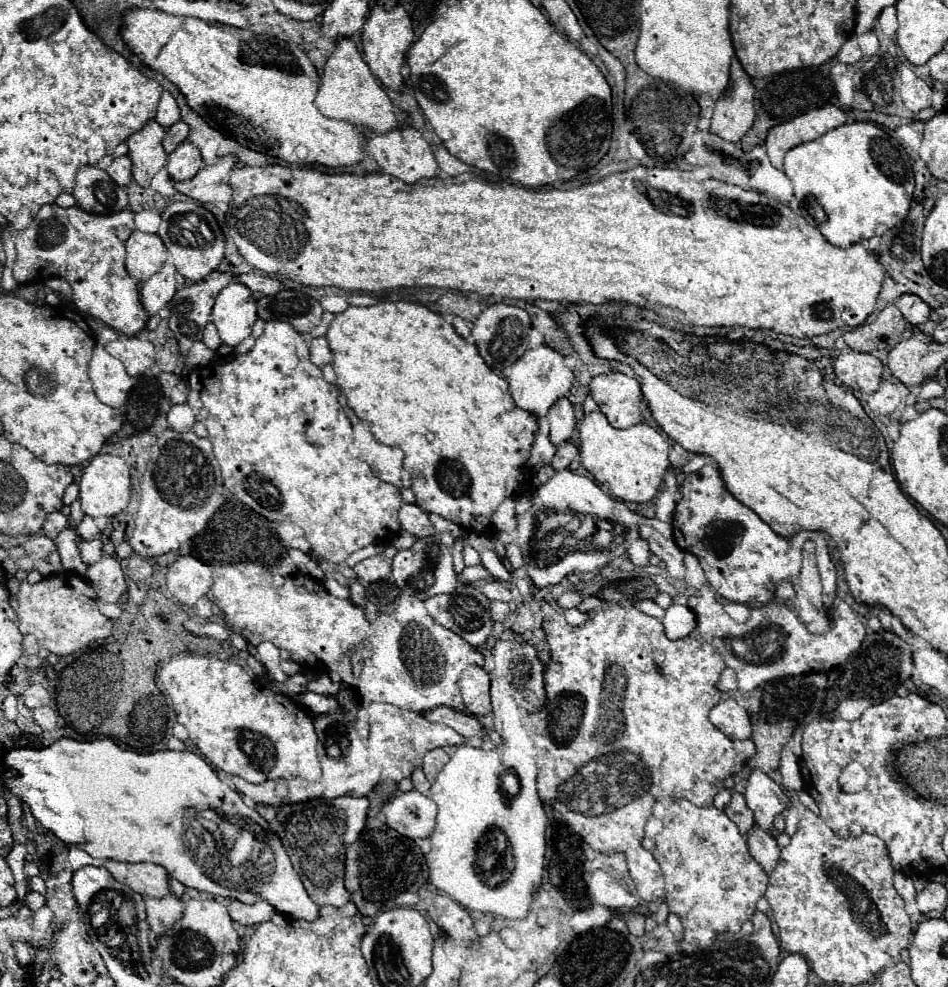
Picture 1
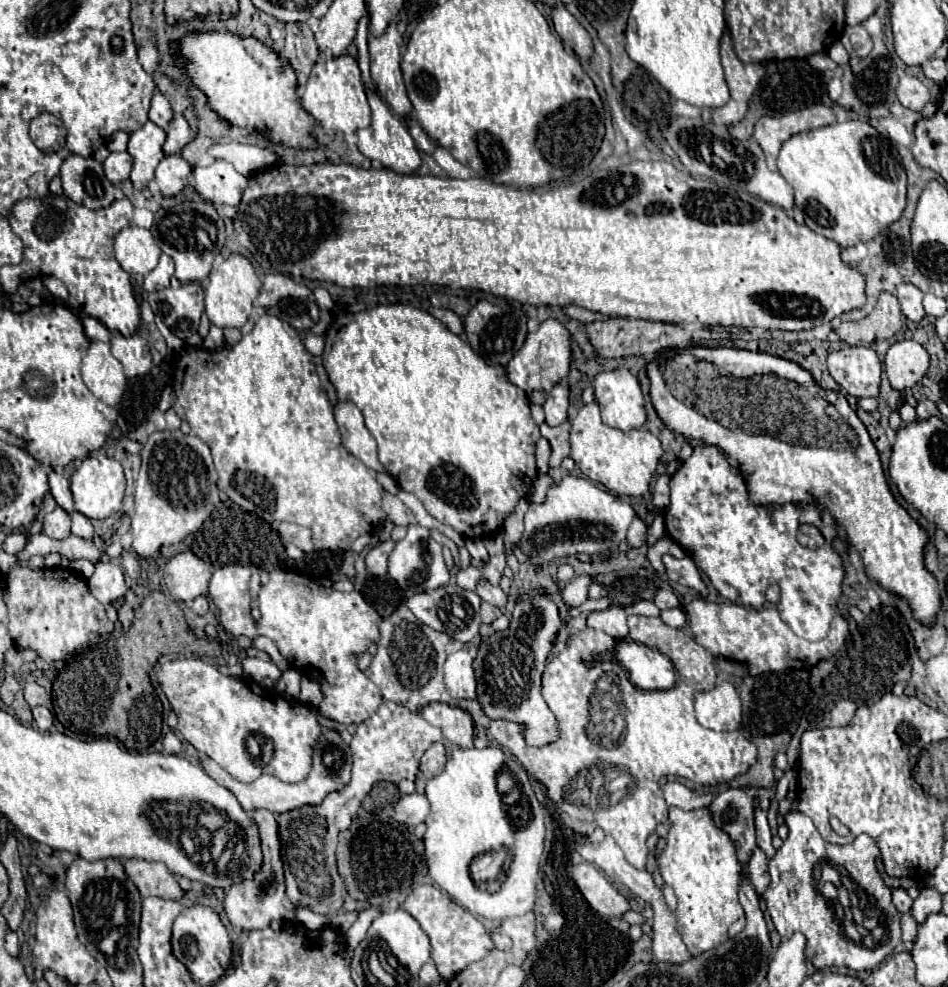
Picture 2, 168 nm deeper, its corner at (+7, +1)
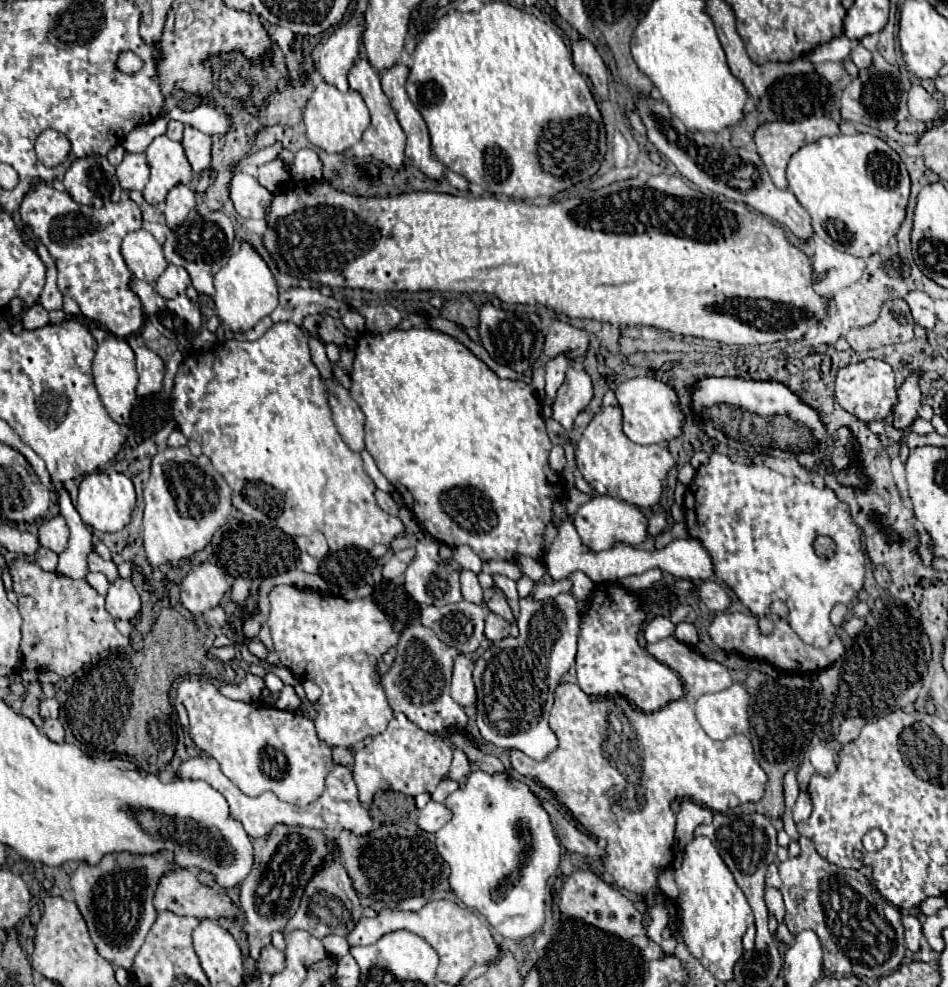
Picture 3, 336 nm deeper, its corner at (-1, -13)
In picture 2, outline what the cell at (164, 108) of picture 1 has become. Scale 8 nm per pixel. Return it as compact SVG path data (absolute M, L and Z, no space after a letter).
M157 92L157 94L153 96L153 100L151 100L149 120L151 120L151 122L155 122L157 126L165 128L165 126L171 122L171 118L173 118L173 110L171 110L171 106L169 106L167 98L165 98L163 94L159 94L159 92Z

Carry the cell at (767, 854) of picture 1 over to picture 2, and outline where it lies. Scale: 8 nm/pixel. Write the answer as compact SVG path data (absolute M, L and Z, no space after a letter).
M755 848L753 856L749 860L749 880L755 888L755 892L759 894L759 898L763 900L763 894L769 888L771 878L769 878L769 870L767 870L767 856L759 848Z

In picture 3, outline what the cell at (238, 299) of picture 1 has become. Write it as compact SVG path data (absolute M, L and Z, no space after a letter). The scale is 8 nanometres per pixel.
M241 244L241 248L229 258L227 266L223 266L215 276L215 310L221 320L221 326L231 332L247 332L261 318L269 316L273 308L277 308L277 284L263 262L263 258L249 246Z

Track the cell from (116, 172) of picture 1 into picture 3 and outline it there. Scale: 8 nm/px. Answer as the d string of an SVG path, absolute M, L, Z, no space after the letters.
M125 154L117 166L117 180L123 190L143 190L149 180L149 166L145 154Z

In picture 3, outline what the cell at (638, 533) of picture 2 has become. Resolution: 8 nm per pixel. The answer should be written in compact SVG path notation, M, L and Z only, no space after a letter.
M655 514L655 516L649 520L647 532L649 532L651 538L655 538L657 534L661 534L661 532L665 530L665 526L667 526L667 514Z

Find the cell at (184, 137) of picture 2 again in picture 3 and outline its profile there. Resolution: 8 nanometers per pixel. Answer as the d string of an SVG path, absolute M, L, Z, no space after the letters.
M185 126L183 134L183 150L193 168L193 172L203 172L211 166L211 138L193 126Z

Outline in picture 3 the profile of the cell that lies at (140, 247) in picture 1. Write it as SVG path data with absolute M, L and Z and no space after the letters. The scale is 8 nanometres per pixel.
M143 228L129 232L123 238L121 254L133 276L149 284L157 282L167 268L167 260L163 256L161 244Z

